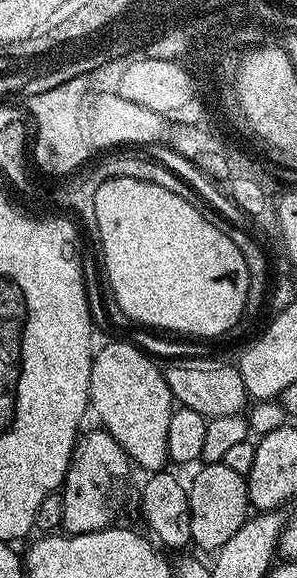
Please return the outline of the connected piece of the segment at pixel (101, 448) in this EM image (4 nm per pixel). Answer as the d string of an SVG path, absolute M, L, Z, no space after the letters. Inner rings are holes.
M85 430L77 438L72 463L62 484L62 528L69 535L98 533L113 526L112 494L123 489L130 468L129 457L122 445L118 445L108 431L95 430Z

